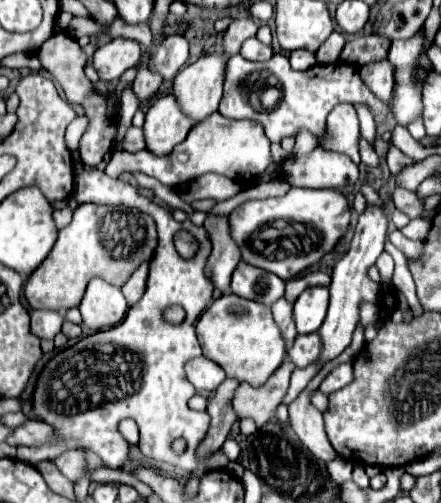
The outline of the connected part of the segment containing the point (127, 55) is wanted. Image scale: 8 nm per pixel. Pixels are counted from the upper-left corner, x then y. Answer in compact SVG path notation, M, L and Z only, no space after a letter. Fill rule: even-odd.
M113 38L101 46L93 56L93 66L101 80L117 80L127 68L135 66L141 58L141 44L131 38Z

